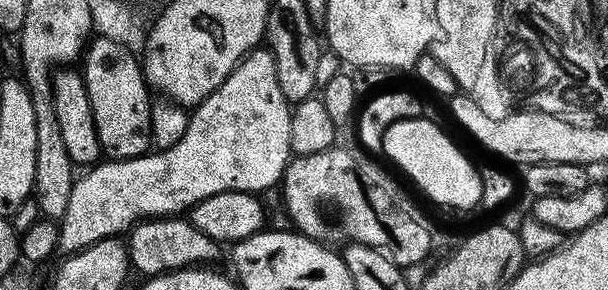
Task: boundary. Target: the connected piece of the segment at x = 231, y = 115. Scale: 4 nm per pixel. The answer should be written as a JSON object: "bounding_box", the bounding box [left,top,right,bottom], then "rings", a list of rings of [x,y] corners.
{"bounding_box":[58,46,293,254],"rings":[[[260,46],[253,52],[247,53],[239,65],[232,70],[229,78],[225,78],[225,82],[221,82],[221,86],[217,86],[217,90],[213,90],[213,94],[209,94],[209,98],[205,98],[200,104],[194,105],[193,111],[187,117],[187,129],[185,134],[181,134],[181,138],[173,146],[162,150],[152,150],[146,156],[138,156],[137,158],[129,158],[128,160],[108,160],[96,163],[94,166],[88,167],[87,172],[78,177],[73,186],[73,194],[69,194],[69,210],[65,210],[63,219],[58,221],[59,225],[59,247],[64,253],[70,254],[79,252],[83,248],[93,246],[102,240],[110,240],[118,237],[120,234],[126,233],[134,228],[140,221],[149,220],[156,217],[174,217],[176,214],[186,213],[195,207],[205,198],[213,198],[213,194],[225,194],[226,192],[250,192],[252,194],[263,194],[266,188],[271,188],[282,181],[283,175],[287,173],[287,165],[293,159],[291,151],[291,113],[292,105],[287,103],[285,94],[281,94],[281,86],[277,82],[277,66],[273,62],[273,54],[266,46]]]}

